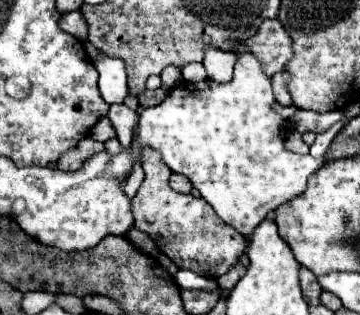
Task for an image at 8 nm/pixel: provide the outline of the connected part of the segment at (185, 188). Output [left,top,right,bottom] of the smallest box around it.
[168,174,192,194]

